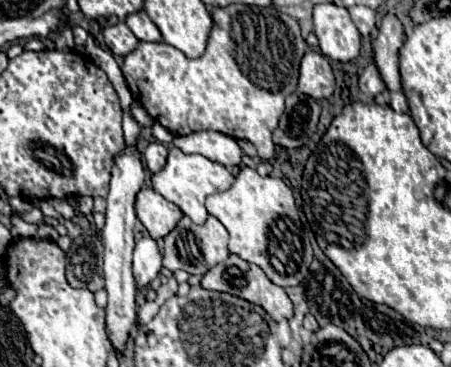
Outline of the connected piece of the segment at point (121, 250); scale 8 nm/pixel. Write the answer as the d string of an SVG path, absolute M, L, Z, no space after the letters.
M126 147L122 155L116 157L110 181L110 193L106 197L106 225L102 229L104 243L104 279L108 291L108 307L106 307L106 329L112 341L112 347L118 351L124 347L128 333L136 325L136 281L132 275L132 251L134 251L134 223L136 223L136 193L144 185L144 169L140 161L138 149Z

